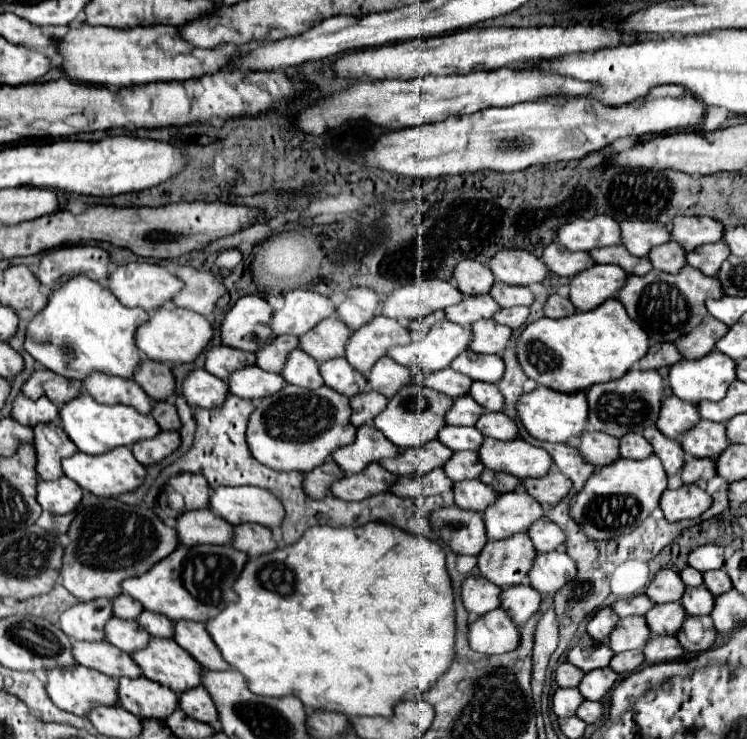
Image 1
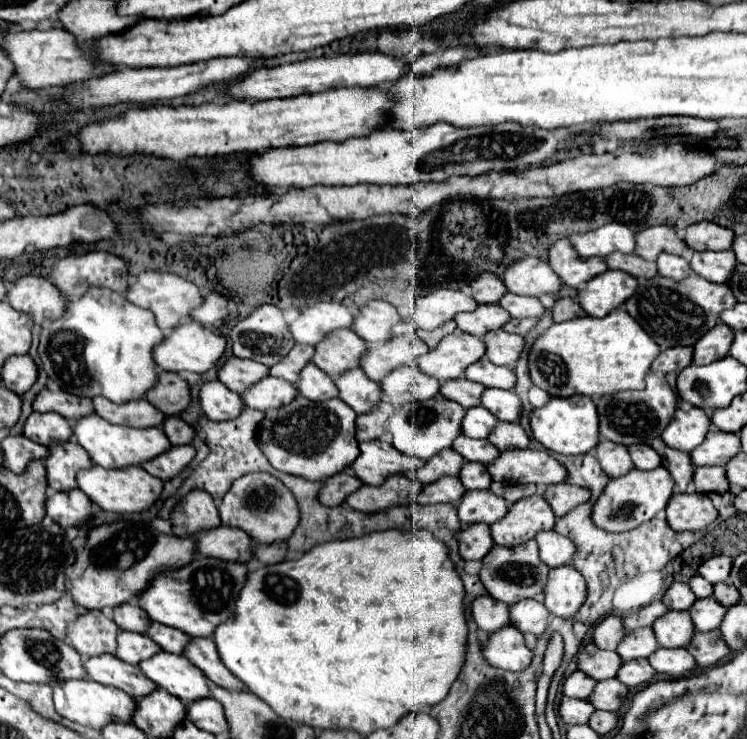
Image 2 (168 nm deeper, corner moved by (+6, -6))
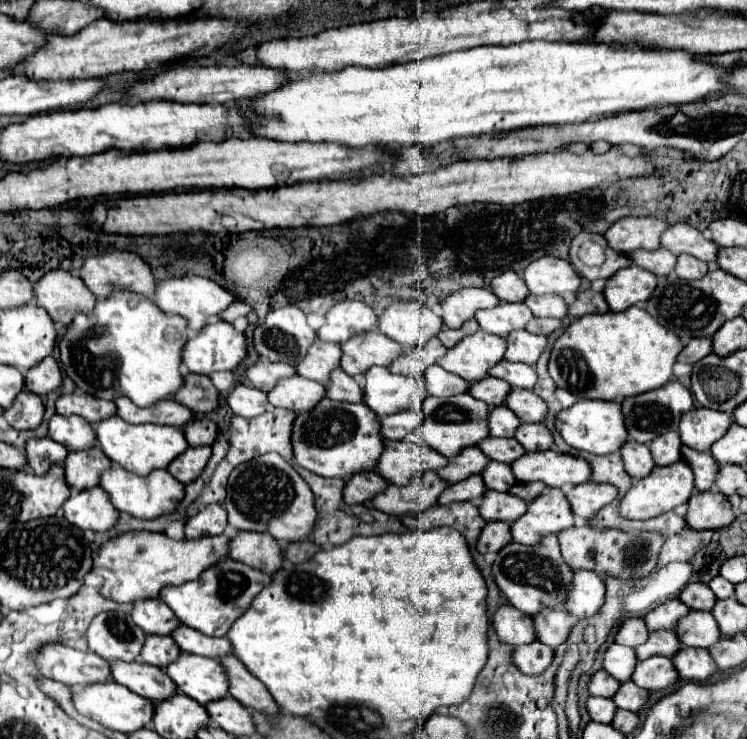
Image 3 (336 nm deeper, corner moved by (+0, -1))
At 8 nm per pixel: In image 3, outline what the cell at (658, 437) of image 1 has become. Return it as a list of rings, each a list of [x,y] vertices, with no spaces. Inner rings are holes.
[[[689,446],[681,448],[681,456],[695,474],[695,492],[711,490],[717,474],[717,462],[713,460],[713,456],[707,452],[697,452]]]

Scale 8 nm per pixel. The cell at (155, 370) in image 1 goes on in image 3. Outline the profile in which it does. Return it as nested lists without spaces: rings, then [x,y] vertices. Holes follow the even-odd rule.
[[[185,374],[181,388],[173,396],[175,402],[187,406],[191,412],[211,412],[217,406],[217,390],[209,376]]]

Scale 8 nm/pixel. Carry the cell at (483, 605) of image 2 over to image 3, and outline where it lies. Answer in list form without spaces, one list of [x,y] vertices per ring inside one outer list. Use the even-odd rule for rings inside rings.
[[[503,604],[503,606],[499,606],[495,610],[493,626],[495,626],[495,632],[497,632],[499,640],[507,642],[511,646],[529,644],[529,642],[533,642],[537,638],[535,630],[533,630],[531,616],[515,610],[509,604]]]

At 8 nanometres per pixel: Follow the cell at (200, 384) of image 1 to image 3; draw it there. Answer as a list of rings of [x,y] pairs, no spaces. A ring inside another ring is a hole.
[[[239,384],[225,396],[225,402],[233,410],[233,414],[243,418],[255,418],[265,410],[267,398],[265,398],[265,392],[253,386]]]

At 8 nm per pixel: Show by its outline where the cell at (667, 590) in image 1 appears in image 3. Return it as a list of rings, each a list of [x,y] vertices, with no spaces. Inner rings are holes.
[[[691,582],[679,594],[679,600],[687,604],[691,610],[711,610],[715,602],[715,594],[709,590],[707,584]]]

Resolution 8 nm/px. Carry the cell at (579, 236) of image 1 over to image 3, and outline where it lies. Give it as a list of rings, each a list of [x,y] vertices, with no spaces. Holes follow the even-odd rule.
[[[621,218],[603,236],[609,248],[629,254],[637,248],[655,250],[659,248],[659,236],[669,224],[659,218]]]

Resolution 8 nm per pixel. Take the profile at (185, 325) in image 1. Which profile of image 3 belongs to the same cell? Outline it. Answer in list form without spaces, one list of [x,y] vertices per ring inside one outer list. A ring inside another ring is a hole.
[[[213,320],[199,334],[187,340],[181,350],[181,362],[189,372],[209,374],[233,370],[245,358],[245,336],[229,322]]]

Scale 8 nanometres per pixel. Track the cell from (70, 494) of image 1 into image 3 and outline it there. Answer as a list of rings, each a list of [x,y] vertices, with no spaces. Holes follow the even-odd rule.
[[[95,486],[91,490],[71,492],[71,496],[63,502],[65,518],[81,528],[81,530],[109,530],[117,518],[119,512],[109,502],[109,496],[101,486]]]

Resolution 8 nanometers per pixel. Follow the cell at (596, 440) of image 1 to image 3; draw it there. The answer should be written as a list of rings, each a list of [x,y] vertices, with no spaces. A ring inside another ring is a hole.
[[[627,440],[621,450],[619,450],[621,458],[623,458],[623,466],[625,466],[625,472],[631,476],[631,478],[643,478],[645,474],[649,474],[649,470],[655,466],[653,458],[651,458],[651,452],[645,444],[637,444],[633,440]]]

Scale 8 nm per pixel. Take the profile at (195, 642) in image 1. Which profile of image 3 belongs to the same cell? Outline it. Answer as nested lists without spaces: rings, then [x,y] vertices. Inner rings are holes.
[[[233,654],[221,656],[219,662],[225,666],[225,672],[229,678],[229,694],[233,698],[237,698],[249,710],[251,708],[253,710],[279,710],[269,690],[265,690],[265,686],[257,682],[257,678],[253,678],[249,670],[245,670],[245,666],[241,666],[241,662],[237,662]]]

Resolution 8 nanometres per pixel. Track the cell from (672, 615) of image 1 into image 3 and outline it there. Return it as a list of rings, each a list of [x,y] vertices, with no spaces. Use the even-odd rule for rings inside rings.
[[[691,610],[685,618],[679,618],[675,634],[683,646],[695,646],[695,648],[707,648],[713,642],[717,642],[717,638],[721,638],[713,614],[695,610]]]

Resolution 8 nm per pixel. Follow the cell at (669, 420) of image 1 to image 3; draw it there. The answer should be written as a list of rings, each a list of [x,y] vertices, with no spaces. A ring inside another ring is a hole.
[[[693,408],[681,416],[679,436],[681,442],[693,450],[707,452],[709,446],[721,438],[731,426],[729,414],[721,414],[719,410],[709,408]]]

